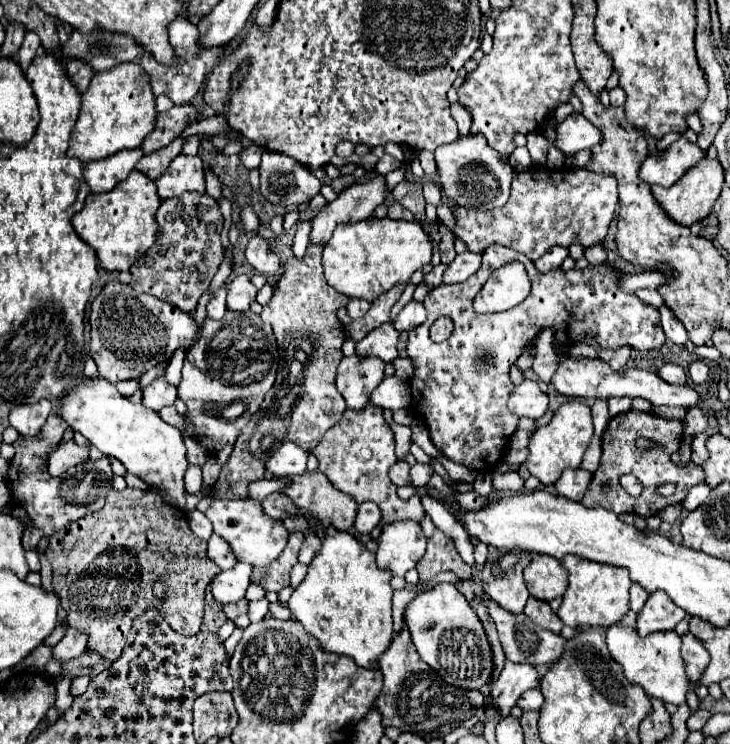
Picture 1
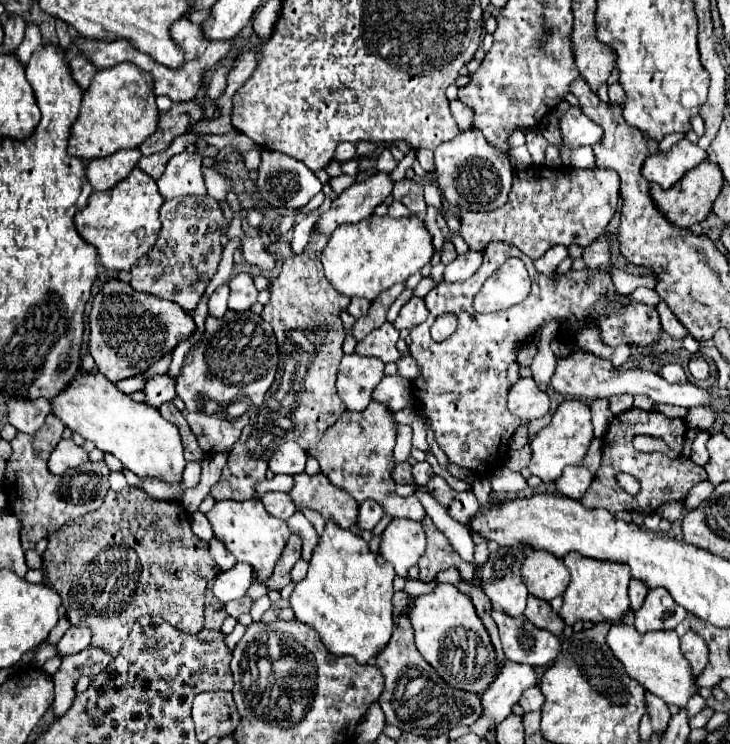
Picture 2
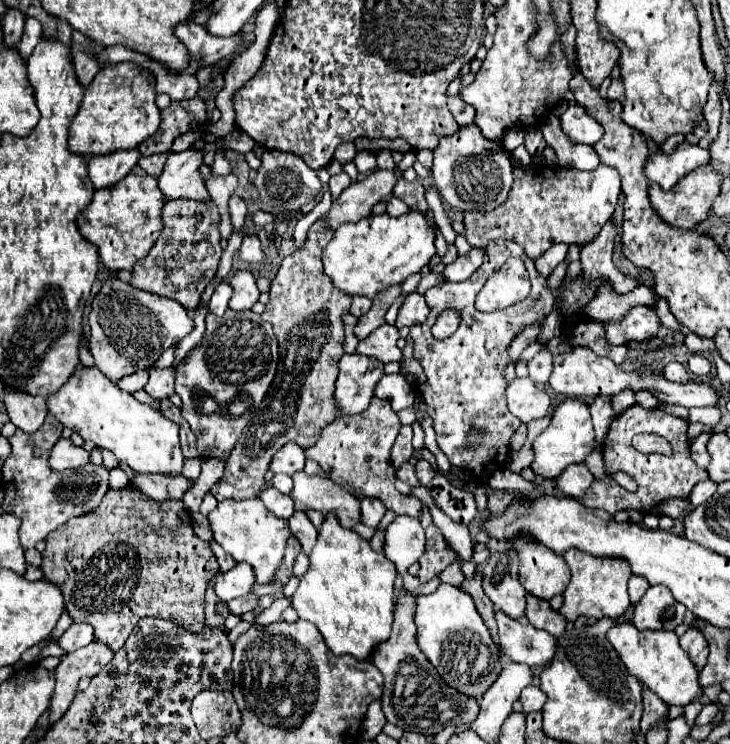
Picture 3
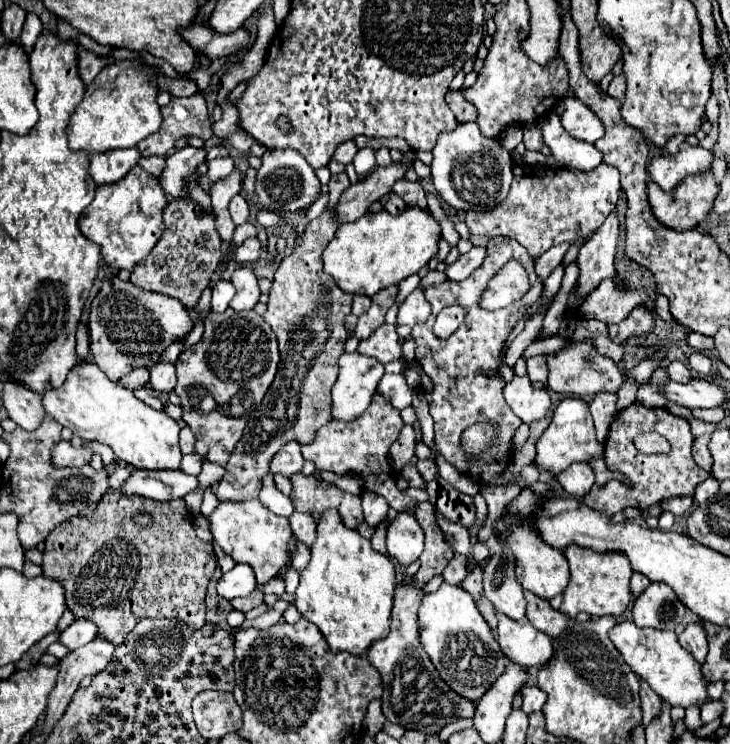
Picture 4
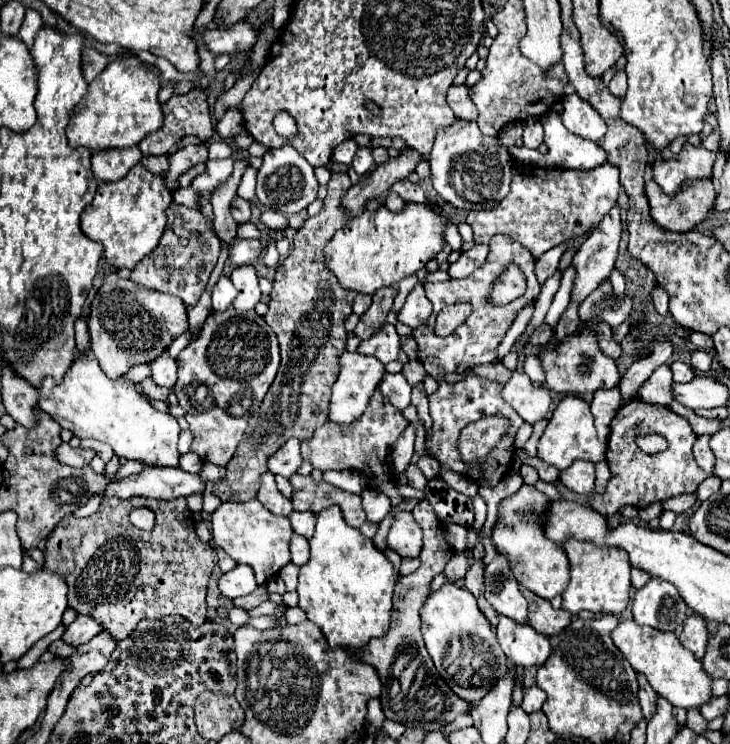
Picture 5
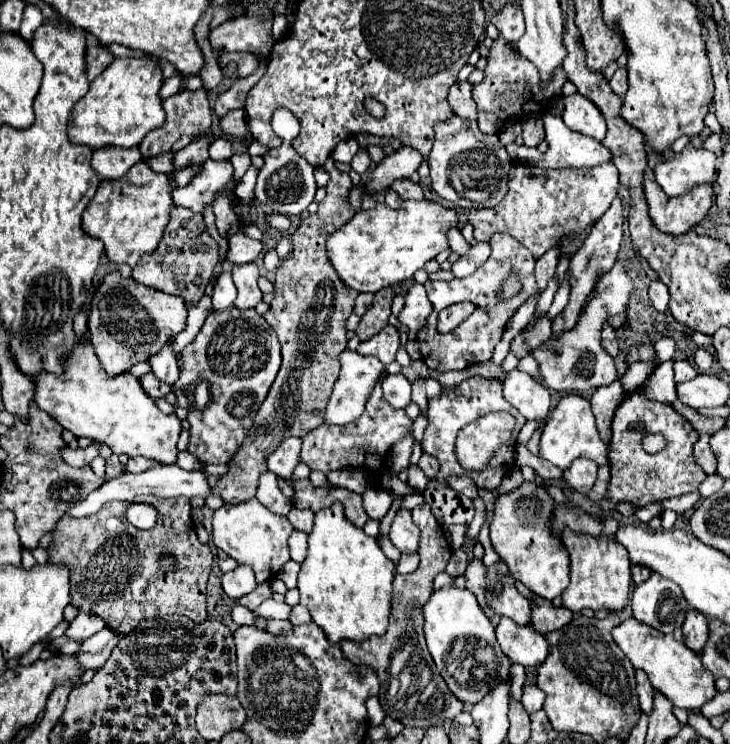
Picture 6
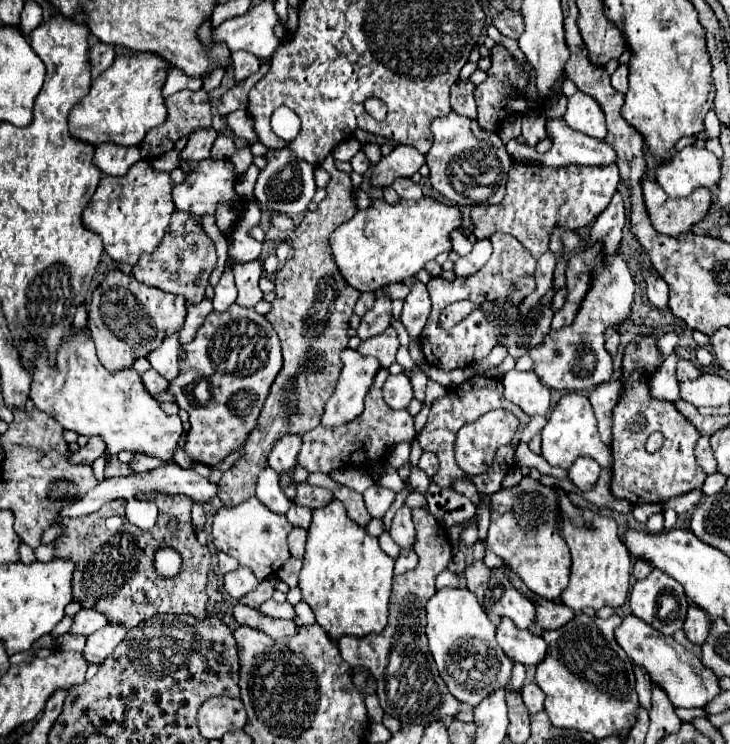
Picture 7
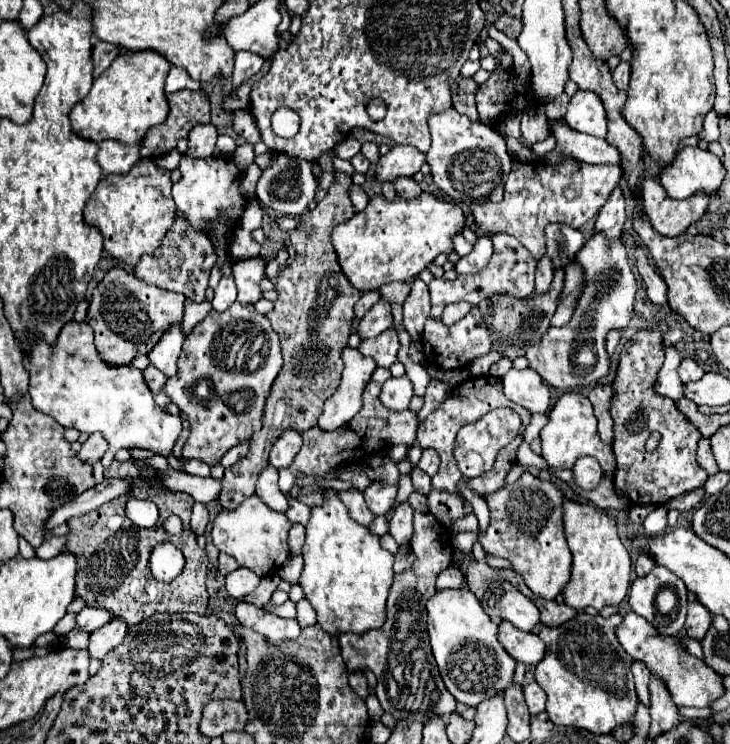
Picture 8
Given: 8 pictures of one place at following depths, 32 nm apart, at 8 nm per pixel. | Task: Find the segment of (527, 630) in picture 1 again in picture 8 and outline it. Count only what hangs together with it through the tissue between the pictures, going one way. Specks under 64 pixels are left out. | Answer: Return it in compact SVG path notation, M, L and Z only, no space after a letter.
M506 620L498 628L498 640L514 660L524 664L538 664L546 652L544 642L534 632L518 630Z

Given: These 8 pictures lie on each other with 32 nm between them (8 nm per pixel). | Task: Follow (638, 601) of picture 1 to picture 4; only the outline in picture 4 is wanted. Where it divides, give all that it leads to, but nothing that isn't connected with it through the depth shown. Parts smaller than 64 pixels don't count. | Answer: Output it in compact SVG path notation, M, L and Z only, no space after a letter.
M632 572L632 580L630 580L630 590L632 590L632 594L634 596L638 596L646 586L650 584L650 580L644 576L644 574L640 574L640 572Z

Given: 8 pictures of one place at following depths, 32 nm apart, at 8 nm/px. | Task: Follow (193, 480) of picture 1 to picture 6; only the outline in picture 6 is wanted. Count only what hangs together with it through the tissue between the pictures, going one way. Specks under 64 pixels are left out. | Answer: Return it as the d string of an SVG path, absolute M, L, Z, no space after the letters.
M187 451L178 452L177 465L180 466L180 468L188 471L197 471L202 467L199 460Z

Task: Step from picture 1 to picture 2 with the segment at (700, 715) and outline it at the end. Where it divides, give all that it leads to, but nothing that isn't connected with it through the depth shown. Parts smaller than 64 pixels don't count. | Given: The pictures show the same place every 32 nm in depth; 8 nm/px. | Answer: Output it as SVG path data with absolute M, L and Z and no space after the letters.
M706 706L700 714L696 714L696 716L690 720L690 728L702 728L702 726L706 726L712 716L714 716L714 708Z

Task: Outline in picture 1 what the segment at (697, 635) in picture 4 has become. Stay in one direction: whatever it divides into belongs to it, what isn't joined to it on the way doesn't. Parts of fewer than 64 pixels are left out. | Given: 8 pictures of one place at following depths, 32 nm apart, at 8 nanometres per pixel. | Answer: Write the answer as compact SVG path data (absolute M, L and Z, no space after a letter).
M684 634L682 636L682 658L686 660L686 672L688 672L688 678L698 684L698 678L702 676L704 668L708 666L710 662L710 656L708 656L708 650L704 648L704 644L700 642L700 638L696 638L694 634Z

